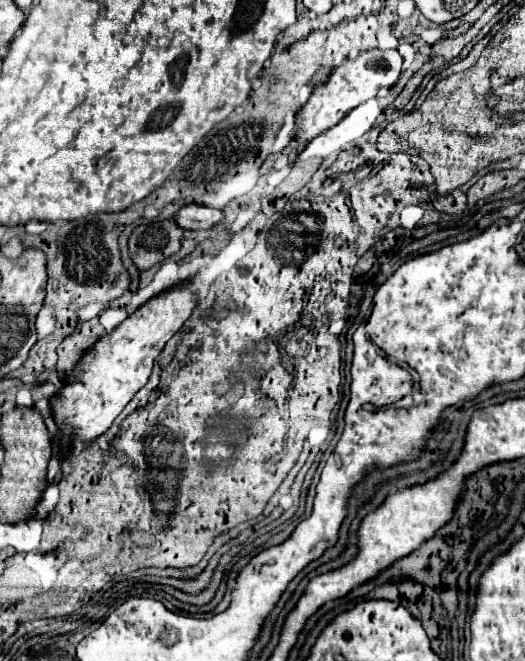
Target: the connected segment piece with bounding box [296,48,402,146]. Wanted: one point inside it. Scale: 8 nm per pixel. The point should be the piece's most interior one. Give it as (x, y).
(354, 82)

